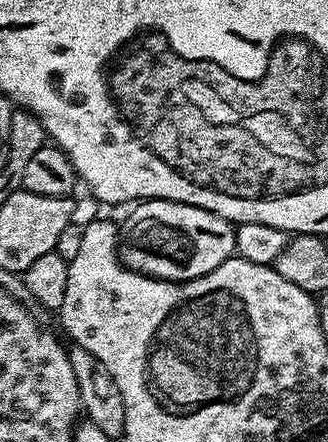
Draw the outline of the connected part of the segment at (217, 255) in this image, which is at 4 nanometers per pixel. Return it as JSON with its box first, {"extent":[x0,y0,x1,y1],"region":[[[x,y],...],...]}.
{"extent":[117,199,236,281],"region":[[[165,199],[140,201],[117,233],[119,260],[127,268],[137,271],[146,277],[156,277],[162,281],[192,281],[201,275],[209,275],[221,263],[225,263],[235,253],[236,226],[213,211],[205,211],[196,205],[186,205]]]}

